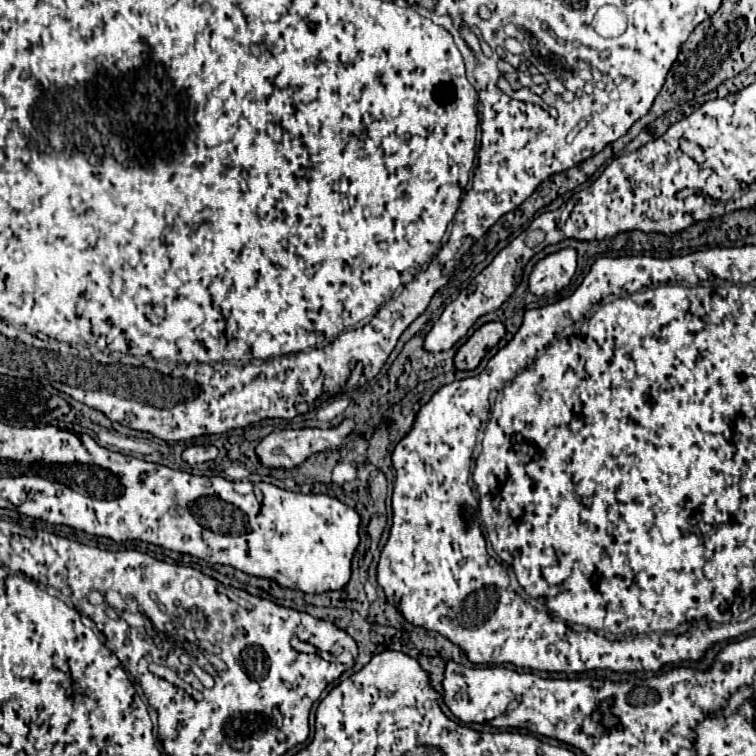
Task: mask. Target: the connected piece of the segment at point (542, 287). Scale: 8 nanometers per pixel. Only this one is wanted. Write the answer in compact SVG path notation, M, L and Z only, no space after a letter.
M560 249L540 259L530 273L530 291L536 296L564 289L576 269L576 251Z

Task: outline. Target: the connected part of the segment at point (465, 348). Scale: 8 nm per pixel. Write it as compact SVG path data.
M490 321L478 327L472 337L456 351L454 365L460 371L472 371L478 367L482 357L498 345L498 341L504 337L504 325L500 321Z

